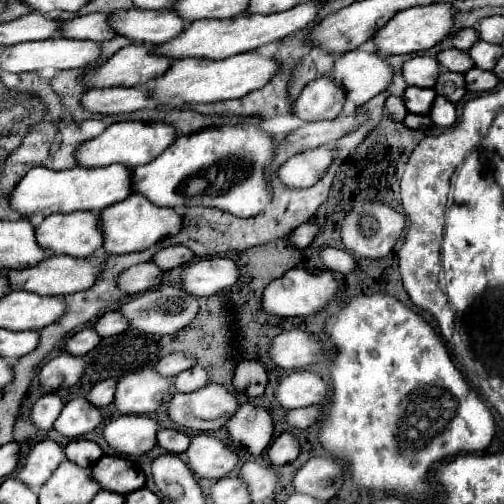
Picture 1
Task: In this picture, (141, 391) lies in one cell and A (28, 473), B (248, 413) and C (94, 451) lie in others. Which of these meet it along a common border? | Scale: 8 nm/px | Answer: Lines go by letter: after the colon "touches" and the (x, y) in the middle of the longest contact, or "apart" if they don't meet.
A: apart
B: apart
C: apart

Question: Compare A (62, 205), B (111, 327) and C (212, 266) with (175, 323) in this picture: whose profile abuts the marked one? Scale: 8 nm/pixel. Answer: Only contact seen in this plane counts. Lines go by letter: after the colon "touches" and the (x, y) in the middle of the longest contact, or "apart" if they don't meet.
A: apart
B: touches (125, 316)
C: touches (191, 293)

